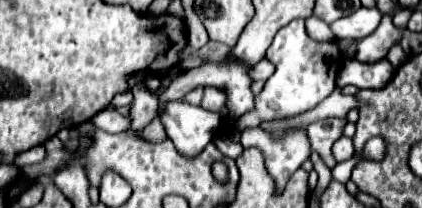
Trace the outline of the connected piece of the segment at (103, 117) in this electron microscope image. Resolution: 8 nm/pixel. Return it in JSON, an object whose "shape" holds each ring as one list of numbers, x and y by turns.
{"shape":[[101,111,101,113,97,113,93,119,91,119,97,127,101,127,103,131,107,131,107,133,125,133,125,131,129,131,131,129,131,119,127,119,125,115,121,115,121,113,117,113,117,111]]}

